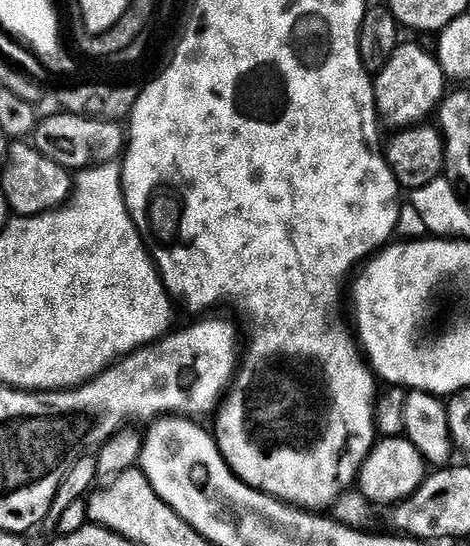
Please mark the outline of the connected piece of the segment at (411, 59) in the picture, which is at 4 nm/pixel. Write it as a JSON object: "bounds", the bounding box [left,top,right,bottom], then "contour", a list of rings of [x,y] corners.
{"bounds":[374,41,449,128],"contour":[[[404,41],[389,56],[389,64],[374,75],[375,108],[384,123],[391,128],[410,128],[428,121],[449,93],[449,80],[441,68],[438,58],[430,49],[415,42]]]}

